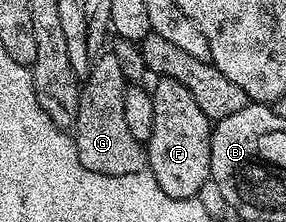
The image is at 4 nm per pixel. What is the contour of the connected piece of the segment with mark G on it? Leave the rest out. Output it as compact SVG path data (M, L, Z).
M100 53L95 56L81 83L79 112L73 128L77 157L85 169L102 175L135 175L147 167L144 144L129 133L125 121L125 93L129 80L123 76L123 63L115 55Z

